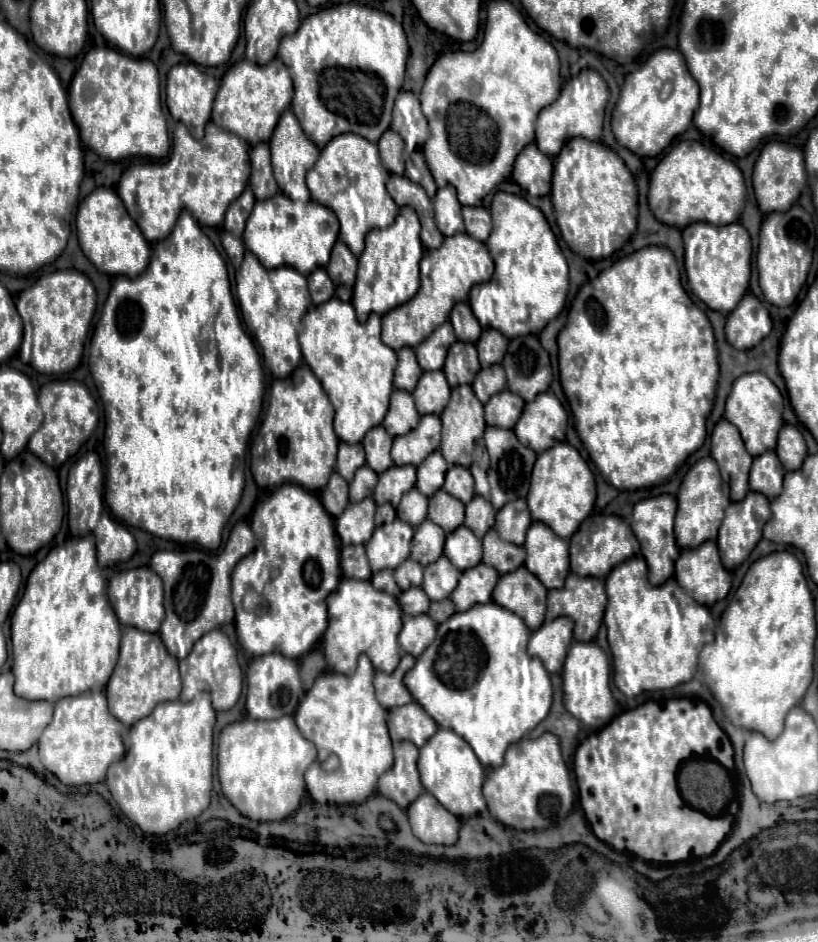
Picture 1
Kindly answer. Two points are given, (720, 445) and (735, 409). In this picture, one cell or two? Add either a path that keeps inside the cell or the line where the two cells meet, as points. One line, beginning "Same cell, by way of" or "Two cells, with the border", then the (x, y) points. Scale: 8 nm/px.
Two cells, with the border (724, 418), (739, 429), (749, 455), (752, 455), (754, 458)

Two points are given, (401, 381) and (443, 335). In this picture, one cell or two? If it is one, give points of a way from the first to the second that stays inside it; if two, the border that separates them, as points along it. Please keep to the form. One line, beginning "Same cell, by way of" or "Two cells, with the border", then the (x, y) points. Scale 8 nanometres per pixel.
Two cells, with the border (414, 348), (418, 364), (421, 366), (421, 369), (424, 372)

